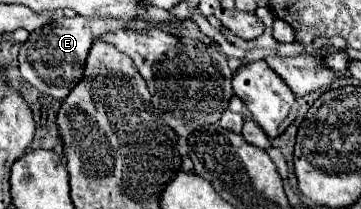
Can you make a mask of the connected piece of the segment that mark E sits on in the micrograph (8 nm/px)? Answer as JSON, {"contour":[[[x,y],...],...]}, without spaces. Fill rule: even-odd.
{"contour":[[[74,17],[74,19],[50,21],[48,25],[42,25],[40,29],[32,31],[28,41],[22,43],[20,57],[18,57],[20,75],[30,85],[34,85],[38,91],[62,101],[64,97],[68,97],[68,93],[78,83],[78,77],[74,73],[82,73],[82,77],[84,77],[84,61],[86,61],[88,49],[92,45],[92,39],[102,37],[108,31],[115,31],[121,28],[146,29],[144,23],[124,23],[123,21],[118,21],[118,19]],[[60,85],[62,85],[62,89],[60,89]]]}

